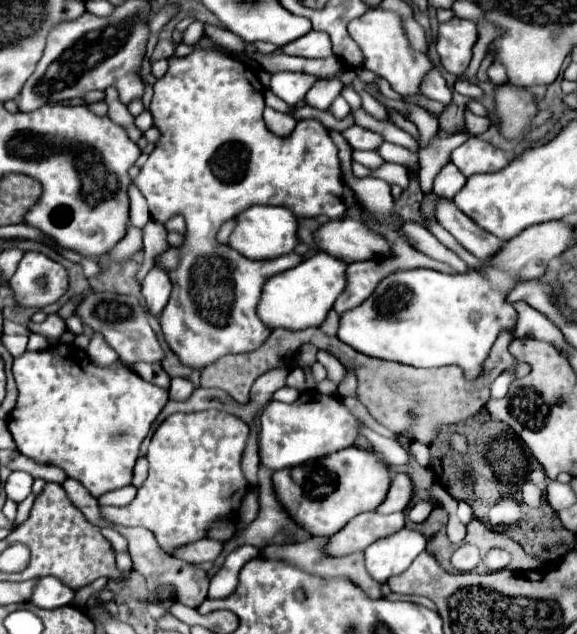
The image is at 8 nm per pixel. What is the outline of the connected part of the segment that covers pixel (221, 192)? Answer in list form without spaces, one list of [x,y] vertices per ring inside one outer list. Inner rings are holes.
[[[196,49],[188,57],[172,57],[168,63],[168,73],[154,83],[154,97],[150,105],[154,127],[160,129],[160,139],[134,179],[134,185],[146,197],[153,219],[162,224],[175,214],[186,219],[184,243],[180,247],[168,247],[164,255],[158,255],[154,261],[154,267],[164,269],[172,283],[172,297],[158,321],[166,343],[178,359],[192,369],[204,369],[228,353],[244,353],[244,349],[252,351],[266,341],[272,331],[256,313],[264,281],[276,273],[296,267],[302,261],[298,253],[290,253],[274,261],[246,259],[238,251],[216,241],[220,225],[252,205],[282,205],[292,209],[294,215],[326,215],[330,219],[362,219],[362,209],[350,187],[340,179],[342,171],[338,149],[330,139],[328,129],[318,119],[298,121],[292,135],[286,137],[278,137],[266,129],[262,121],[264,87],[256,75],[252,77],[244,63],[228,59],[220,51],[212,49]]]

